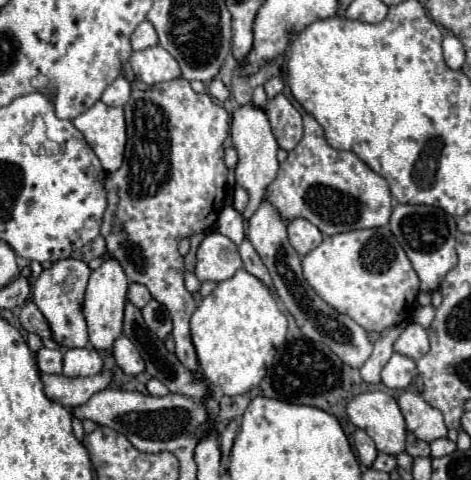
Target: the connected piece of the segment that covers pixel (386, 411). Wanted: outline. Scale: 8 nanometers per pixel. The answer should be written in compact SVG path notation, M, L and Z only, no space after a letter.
M386 392L358 394L348 406L350 422L370 434L378 452L398 456L406 450L406 422L396 400Z

